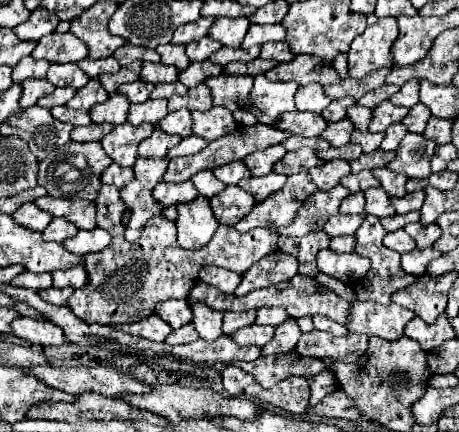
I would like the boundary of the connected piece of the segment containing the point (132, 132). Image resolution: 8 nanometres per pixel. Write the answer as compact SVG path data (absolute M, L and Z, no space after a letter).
M122 123L122 125L116 125L100 143L106 151L108 157L112 157L120 167L134 167L136 163L136 149L138 145L148 139L154 131L154 125L150 123L144 123L144 125L138 125L134 127L132 123Z

